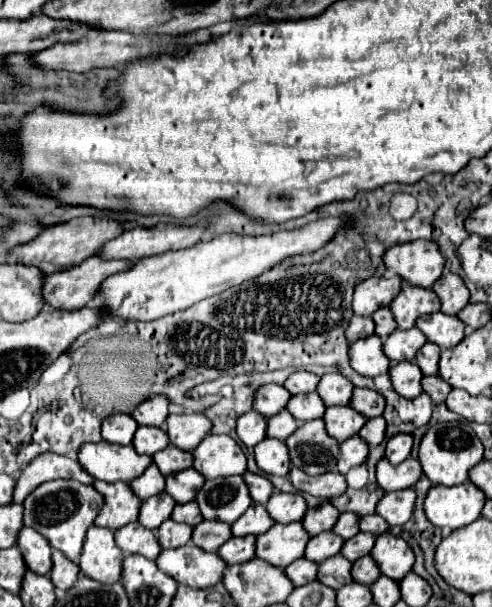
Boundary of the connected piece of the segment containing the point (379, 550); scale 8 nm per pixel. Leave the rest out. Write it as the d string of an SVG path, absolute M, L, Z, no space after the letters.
M384 533L376 539L370 555L380 565L382 575L388 575L396 581L402 581L412 571L416 561L412 547L402 537L394 537L390 533Z

